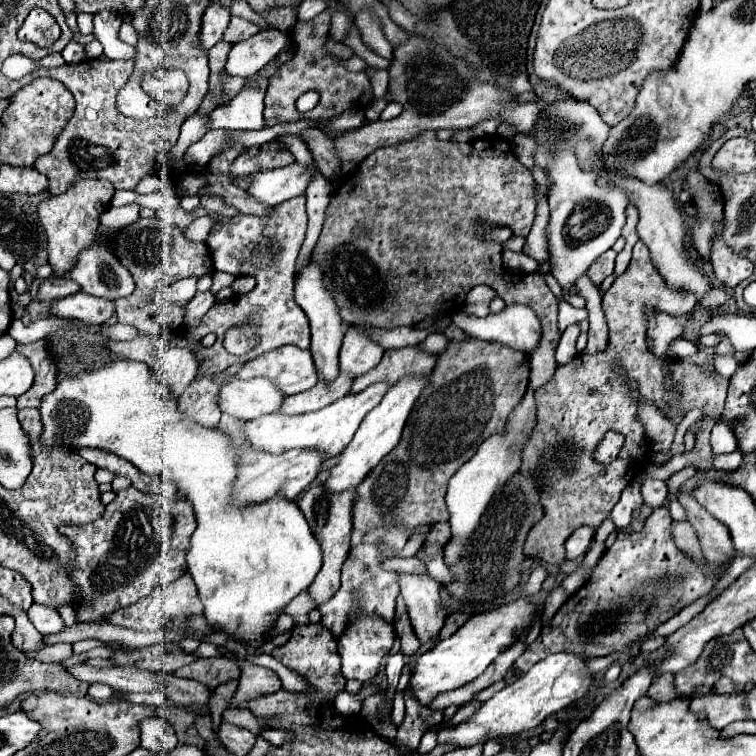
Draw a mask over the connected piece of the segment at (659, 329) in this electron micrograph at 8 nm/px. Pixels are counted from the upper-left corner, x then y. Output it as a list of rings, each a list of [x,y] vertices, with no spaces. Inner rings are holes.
[[[651,312],[649,326],[647,326],[647,344],[649,344],[649,348],[655,356],[661,356],[661,358],[669,360],[669,356],[665,354],[667,346],[669,346],[669,340],[681,336],[687,318],[689,316],[673,318],[673,316],[665,316],[661,312]]]

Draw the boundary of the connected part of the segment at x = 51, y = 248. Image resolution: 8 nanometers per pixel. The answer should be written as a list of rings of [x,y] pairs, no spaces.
[[[81,180],[73,182],[73,186],[69,186],[63,194],[41,200],[41,204],[37,206],[37,214],[47,232],[49,264],[53,266],[57,276],[63,276],[63,272],[75,264],[79,250],[91,244],[93,230],[97,230],[97,218],[103,210],[109,208],[113,192],[113,184],[105,180]]]

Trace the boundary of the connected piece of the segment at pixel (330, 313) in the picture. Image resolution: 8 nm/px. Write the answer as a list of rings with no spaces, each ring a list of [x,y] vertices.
[[[313,254],[307,258],[303,270],[299,272],[295,280],[295,302],[307,312],[307,318],[311,322],[311,354],[319,372],[319,380],[329,380],[329,376],[337,376],[339,372],[339,348],[341,348],[347,324],[343,324],[337,302],[323,284],[323,270],[313,258]]]

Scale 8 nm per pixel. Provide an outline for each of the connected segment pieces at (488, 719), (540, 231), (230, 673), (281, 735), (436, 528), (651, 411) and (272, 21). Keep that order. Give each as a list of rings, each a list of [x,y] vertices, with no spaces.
[[[569,652],[549,654],[545,660],[537,662],[525,676],[517,678],[513,684],[505,686],[501,692],[497,692],[491,700],[487,700],[473,718],[467,722],[461,722],[455,730],[439,732],[439,744],[441,742],[453,742],[461,748],[469,748],[477,742],[483,742],[485,738],[501,736],[501,734],[517,734],[521,730],[529,730],[539,726],[549,714],[563,710],[565,706],[581,700],[587,690],[593,684],[593,674],[587,668],[585,658],[575,658]]]
[[[537,192],[537,218],[535,224],[527,236],[527,242],[523,246],[523,252],[531,258],[535,258],[537,262],[547,262],[549,260],[549,252],[547,252],[547,242],[545,242],[545,226],[549,222],[549,206],[547,206],[547,198],[541,196]]]
[[[201,658],[195,664],[183,666],[175,672],[175,676],[179,678],[191,678],[191,680],[199,680],[205,682],[209,688],[217,688],[221,682],[239,678],[241,670],[235,664],[235,660],[231,658]]]
[[[279,729],[267,730],[267,732],[263,732],[263,734],[267,736],[267,740],[269,740],[274,746],[279,746],[284,742],[291,740],[290,738],[294,738],[292,732]]]
[[[437,522],[431,526],[431,532],[427,536],[429,544],[439,544],[445,546],[449,542],[449,524],[447,522]]]
[[[641,402],[637,414],[639,420],[645,424],[647,440],[651,442],[653,450],[669,452],[675,438],[675,426],[663,416],[663,412],[653,402]]]
[[[277,8],[277,10],[273,10],[273,12],[263,14],[265,22],[267,22],[269,26],[273,26],[273,28],[279,28],[281,32],[287,32],[287,30],[293,28],[293,24],[295,24],[295,20],[297,20],[295,16],[297,16],[297,10],[289,10],[289,8]]]

